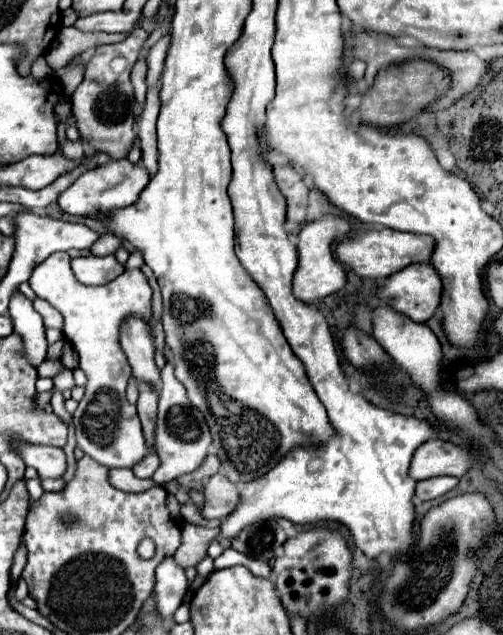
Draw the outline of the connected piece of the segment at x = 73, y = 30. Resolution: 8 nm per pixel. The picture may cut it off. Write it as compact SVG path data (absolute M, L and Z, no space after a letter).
M76 26L62 28L58 34L58 46L50 48L46 52L46 62L52 70L58 70L66 66L74 56L96 48L100 44L110 44L110 42L120 42L128 34L102 34L102 32L82 32Z

